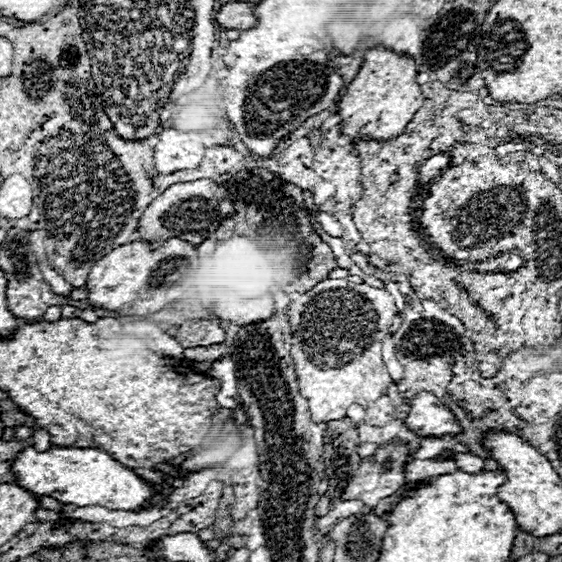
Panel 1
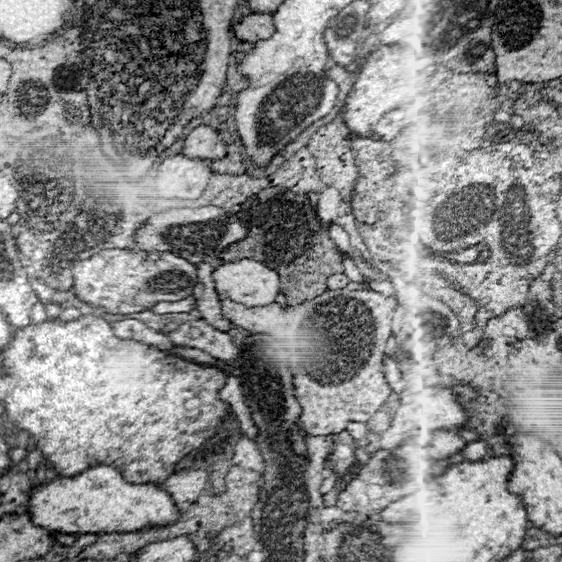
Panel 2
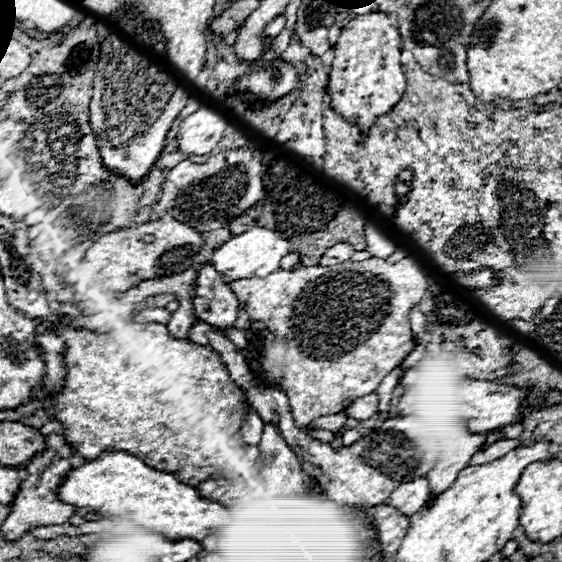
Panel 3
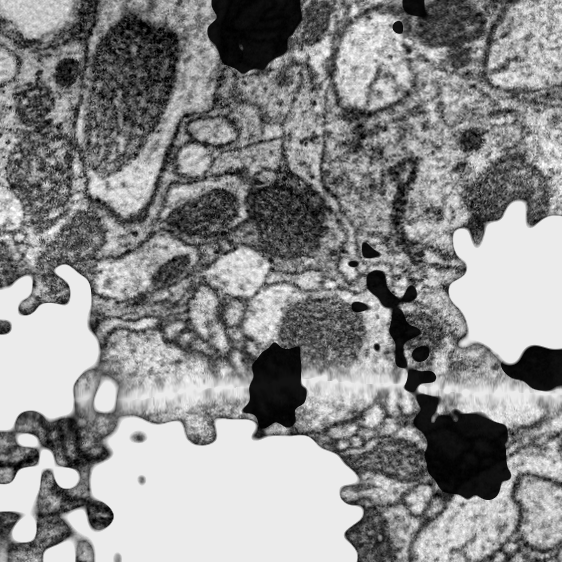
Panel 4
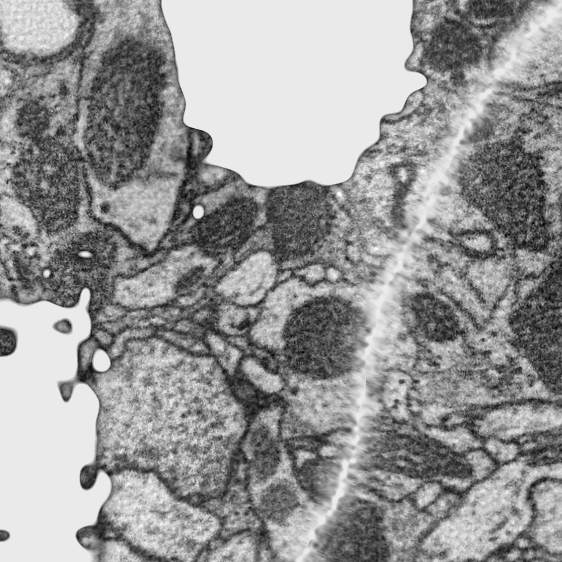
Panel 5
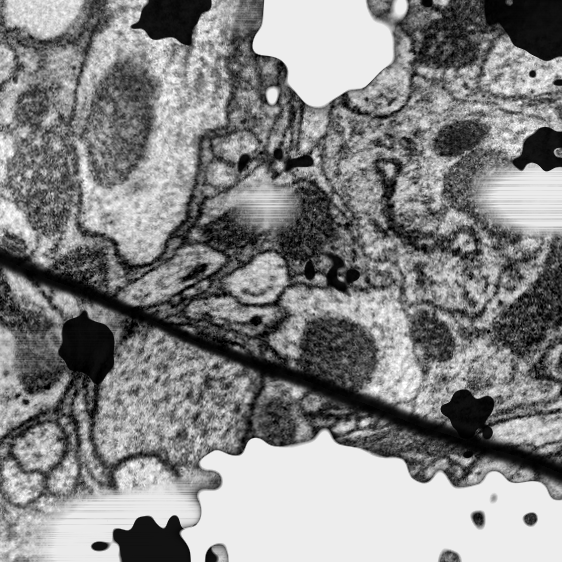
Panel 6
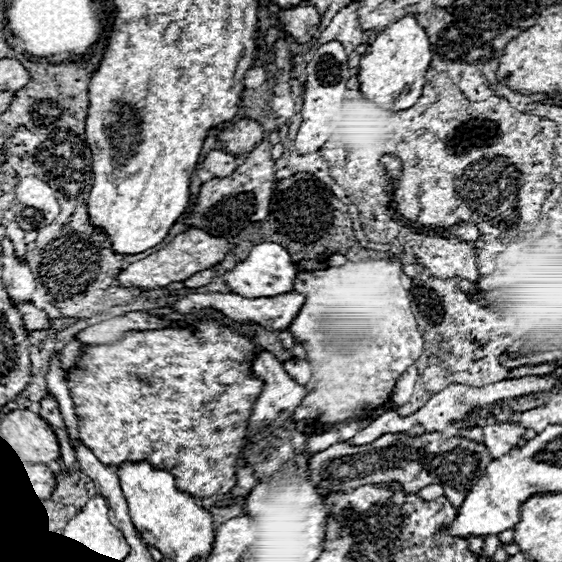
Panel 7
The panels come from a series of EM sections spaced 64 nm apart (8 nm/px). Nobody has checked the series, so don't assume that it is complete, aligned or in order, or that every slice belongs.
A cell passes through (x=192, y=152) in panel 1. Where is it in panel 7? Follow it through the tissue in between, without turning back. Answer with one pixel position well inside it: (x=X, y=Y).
(x=221, y=164)

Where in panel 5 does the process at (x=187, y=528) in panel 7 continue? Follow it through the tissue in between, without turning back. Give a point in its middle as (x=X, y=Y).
(x=138, y=505)

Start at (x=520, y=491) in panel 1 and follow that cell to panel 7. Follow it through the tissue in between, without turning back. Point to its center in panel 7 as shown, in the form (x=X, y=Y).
(x=551, y=532)

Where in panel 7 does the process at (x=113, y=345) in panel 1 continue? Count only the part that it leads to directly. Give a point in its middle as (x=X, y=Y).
(x=154, y=399)

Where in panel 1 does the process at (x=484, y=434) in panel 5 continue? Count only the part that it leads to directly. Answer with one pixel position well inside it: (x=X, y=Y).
(x=429, y=416)

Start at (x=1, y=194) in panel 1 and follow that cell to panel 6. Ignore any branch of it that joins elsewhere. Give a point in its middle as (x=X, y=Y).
(x=13, y=229)

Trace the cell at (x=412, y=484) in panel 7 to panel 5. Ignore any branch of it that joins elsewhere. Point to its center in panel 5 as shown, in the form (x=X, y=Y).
(x=392, y=464)

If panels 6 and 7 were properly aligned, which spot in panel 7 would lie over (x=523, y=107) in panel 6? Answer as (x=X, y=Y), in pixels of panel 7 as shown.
(x=536, y=106)

